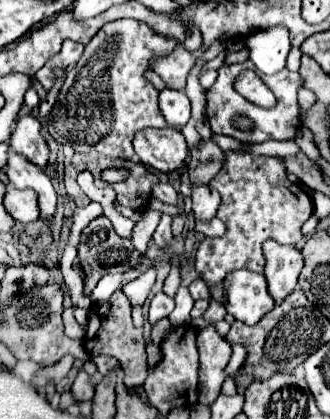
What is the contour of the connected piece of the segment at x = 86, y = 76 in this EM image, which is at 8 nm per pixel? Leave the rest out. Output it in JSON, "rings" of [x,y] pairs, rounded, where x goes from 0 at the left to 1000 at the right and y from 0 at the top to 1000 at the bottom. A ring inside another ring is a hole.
{"rings":[[[370,43],[370,48],[345,48],[333,57],[315,57],[291,76],[291,86],[261,105],[261,119],[255,119],[242,148],[206,167],[200,191],[176,220],[170,248],[145,272],[152,301],[230,363],[248,363],[248,368],[303,363],[333,377],[394,382],[406,368],[400,329],[418,310],[448,305],[448,301],[461,301],[461,305],[509,301],[479,258],[479,215],[455,196],[436,191],[436,172],[448,167],[448,143],[461,134],[509,129],[515,119],[527,119],[527,110],[533,110],[527,95],[473,81],[448,57],[400,48],[400,43]]]}

